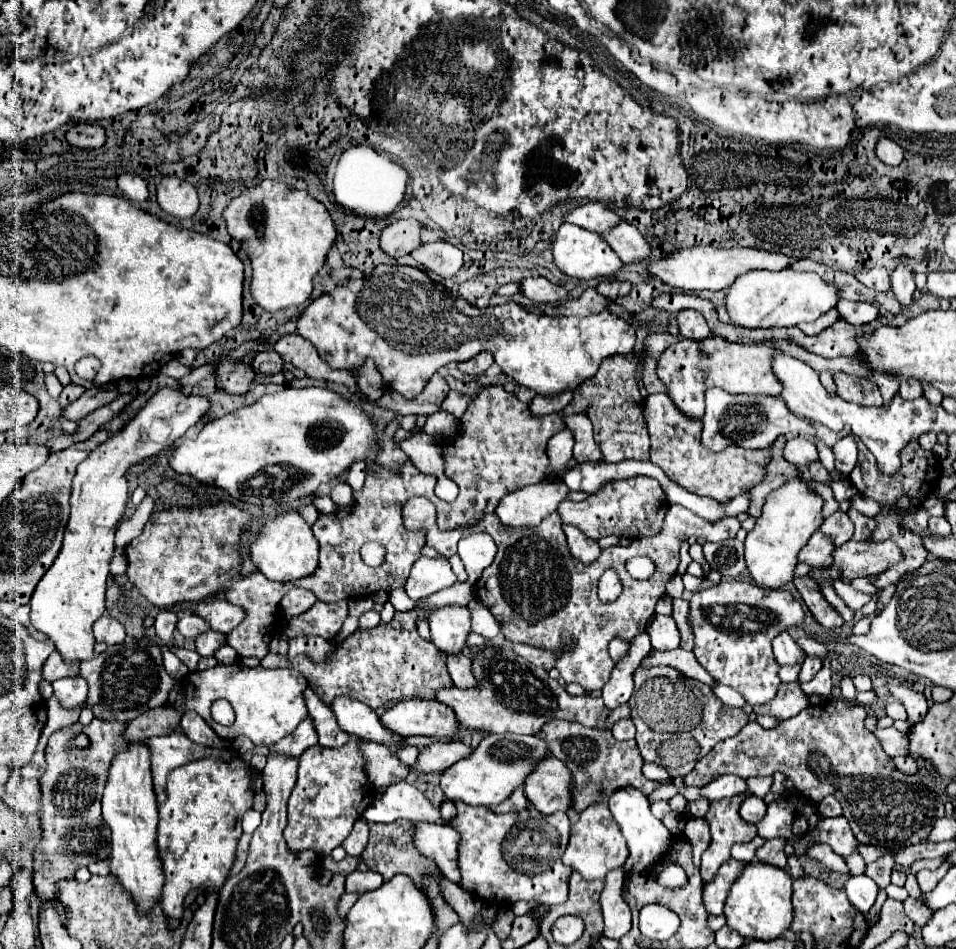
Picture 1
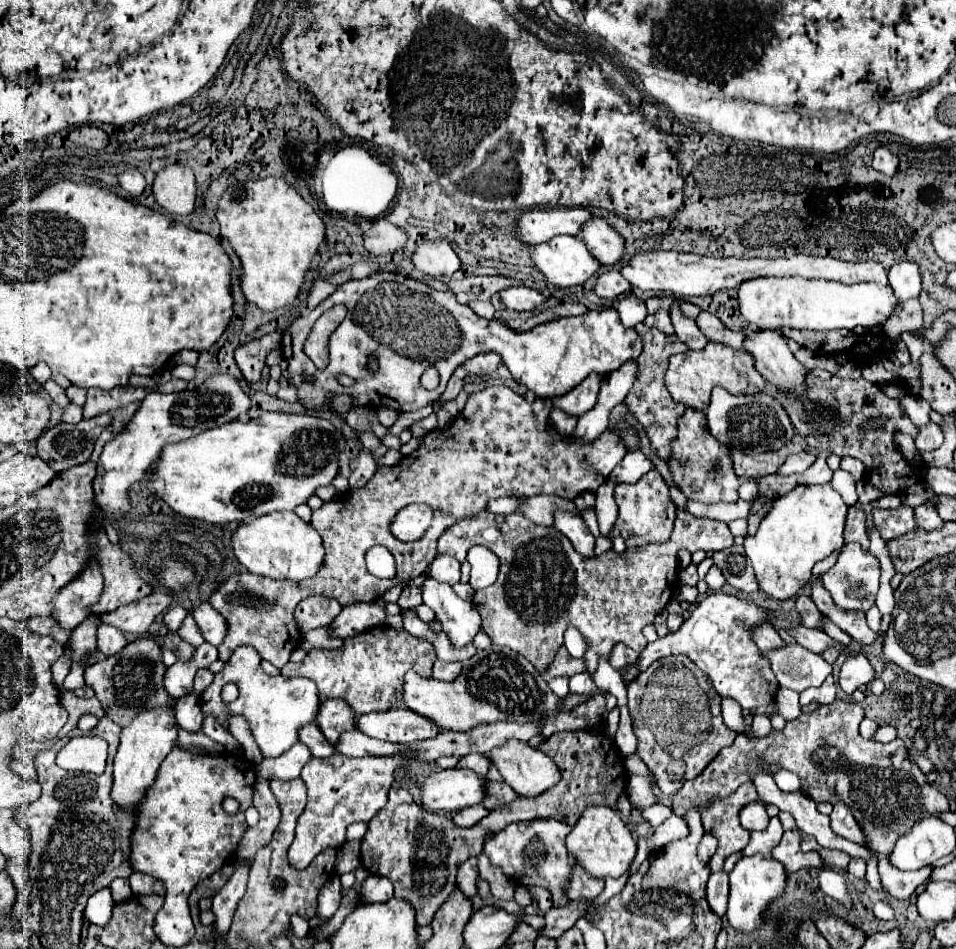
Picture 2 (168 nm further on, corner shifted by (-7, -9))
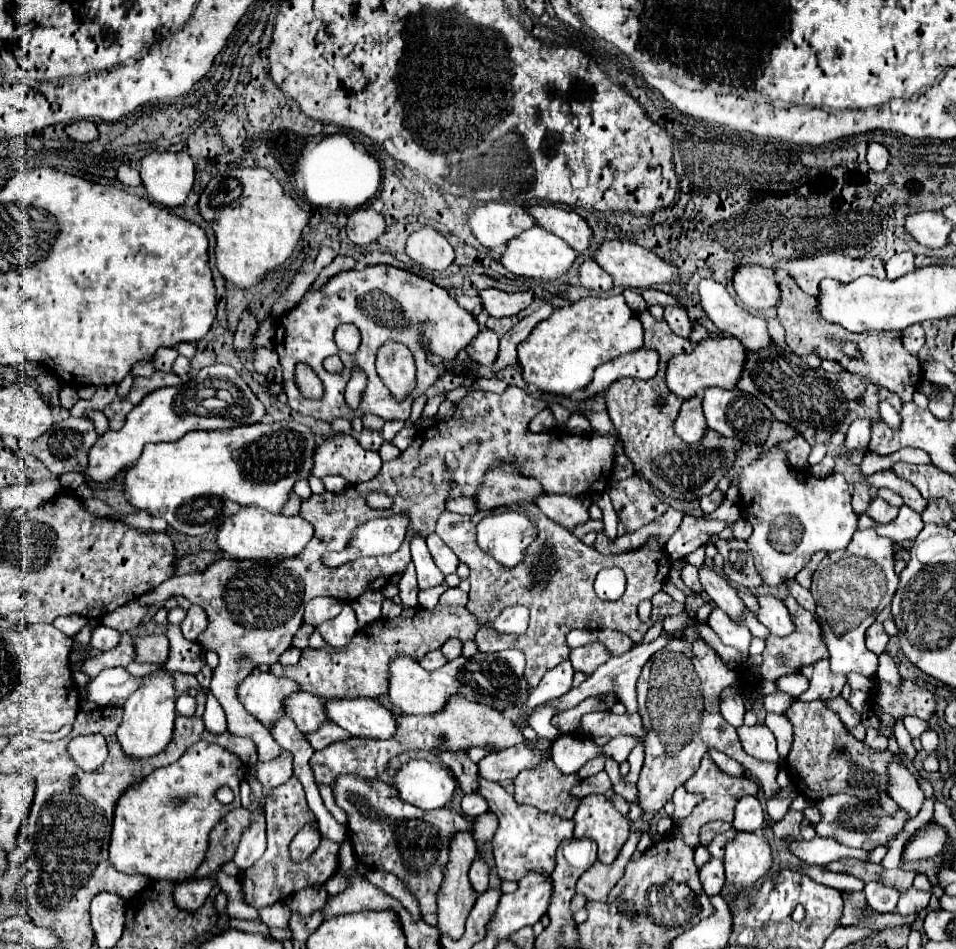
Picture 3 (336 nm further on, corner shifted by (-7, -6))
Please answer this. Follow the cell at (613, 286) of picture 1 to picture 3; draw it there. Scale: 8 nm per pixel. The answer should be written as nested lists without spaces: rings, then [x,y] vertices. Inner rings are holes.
[[[585,260],[579,266],[579,282],[585,288],[601,290],[601,292],[607,292],[607,290],[613,288],[613,282],[611,282],[609,274],[605,270],[601,270],[593,260]]]

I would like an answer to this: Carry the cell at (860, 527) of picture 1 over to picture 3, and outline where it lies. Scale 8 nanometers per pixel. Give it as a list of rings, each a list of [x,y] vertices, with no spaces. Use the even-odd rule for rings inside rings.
[[[875,496],[875,498],[871,500],[871,504],[869,504],[869,508],[865,510],[865,514],[867,514],[869,518],[873,518],[875,522],[879,522],[879,524],[891,522],[891,520],[897,516],[897,512],[899,512],[899,508],[887,504],[887,502],[885,502],[883,498],[879,498],[879,496]]]

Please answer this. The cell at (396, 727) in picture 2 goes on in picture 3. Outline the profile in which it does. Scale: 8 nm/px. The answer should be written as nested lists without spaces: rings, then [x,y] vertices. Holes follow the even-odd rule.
[[[329,698],[323,700],[327,720],[335,722],[351,736],[389,738],[395,734],[393,714],[373,698]]]

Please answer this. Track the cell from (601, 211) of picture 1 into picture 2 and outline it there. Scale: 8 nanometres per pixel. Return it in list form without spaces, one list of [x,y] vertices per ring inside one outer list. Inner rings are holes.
[[[587,207],[551,209],[551,211],[531,209],[519,215],[517,235],[521,241],[531,245],[549,241],[557,235],[579,235],[589,217],[593,217],[593,213]]]

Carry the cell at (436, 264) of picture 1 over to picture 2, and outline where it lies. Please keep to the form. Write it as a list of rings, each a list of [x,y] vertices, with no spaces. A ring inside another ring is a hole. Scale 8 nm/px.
[[[435,239],[419,245],[413,255],[413,263],[421,273],[431,277],[451,277],[461,267],[457,253],[445,239]]]

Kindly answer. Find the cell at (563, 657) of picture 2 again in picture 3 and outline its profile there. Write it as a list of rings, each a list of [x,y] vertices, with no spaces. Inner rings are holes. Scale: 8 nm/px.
[[[595,642],[595,644],[587,644],[571,650],[569,658],[575,670],[591,674],[597,666],[601,666],[609,658],[609,652],[605,652],[605,646],[601,646],[601,642]]]

